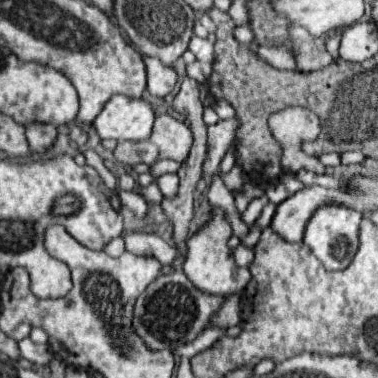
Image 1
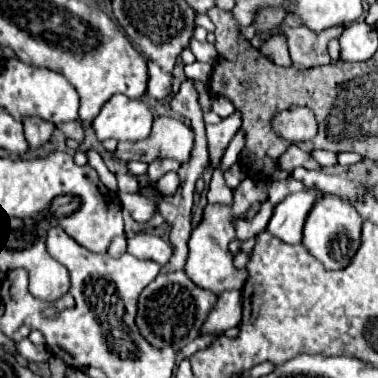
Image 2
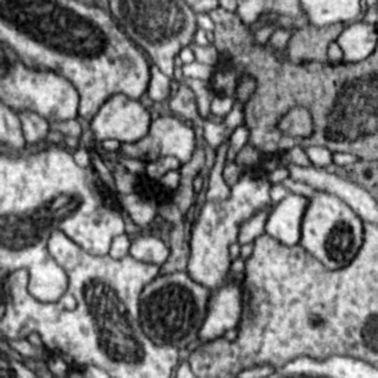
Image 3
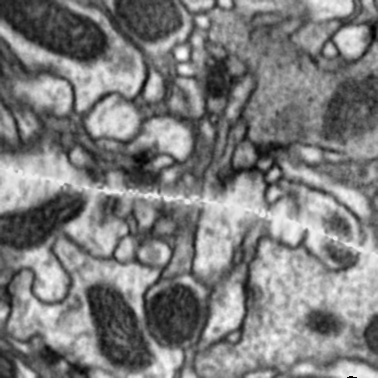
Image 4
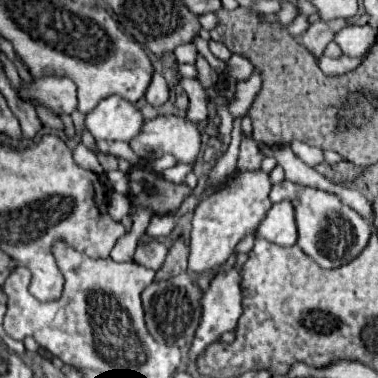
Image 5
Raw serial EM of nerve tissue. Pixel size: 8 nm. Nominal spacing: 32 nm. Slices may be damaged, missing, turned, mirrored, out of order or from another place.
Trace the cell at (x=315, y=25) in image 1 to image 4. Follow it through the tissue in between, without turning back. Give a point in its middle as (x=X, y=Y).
(x=326, y=0)

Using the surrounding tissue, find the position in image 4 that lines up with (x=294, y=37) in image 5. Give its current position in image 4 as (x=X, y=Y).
(x=290, y=36)

